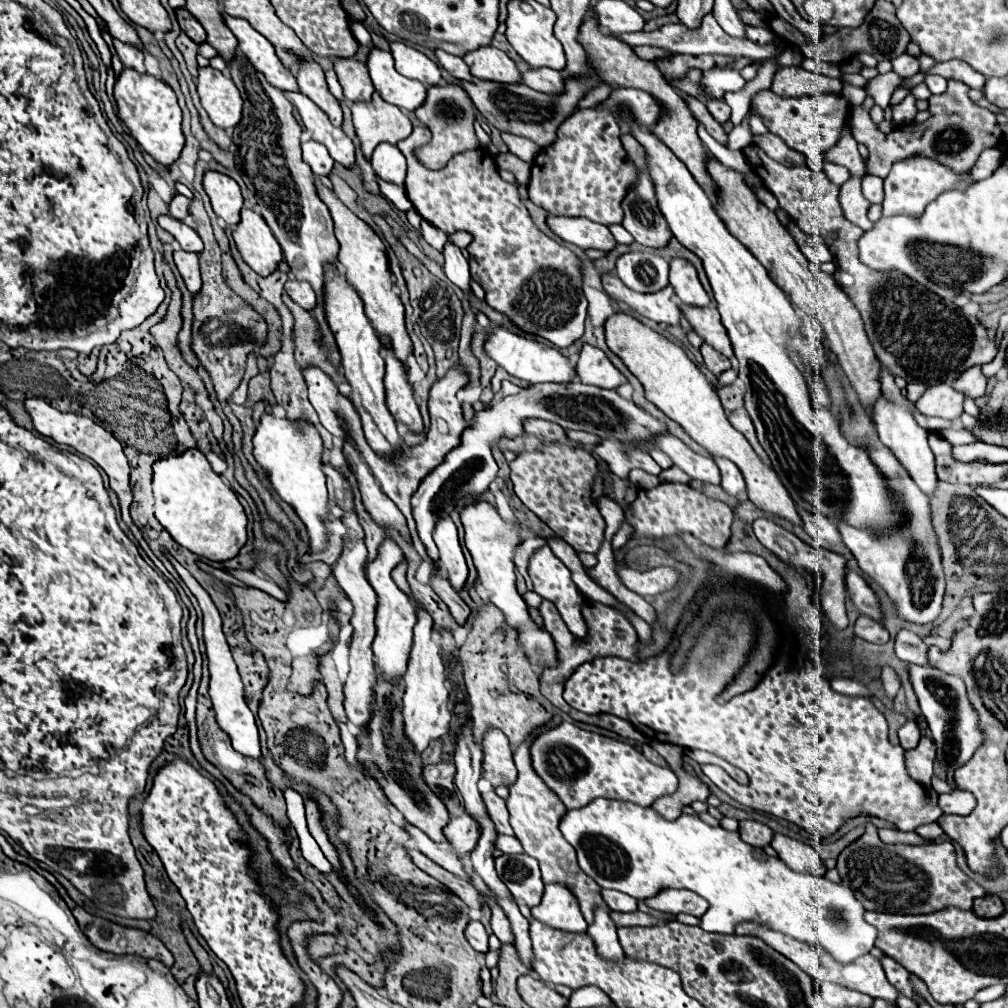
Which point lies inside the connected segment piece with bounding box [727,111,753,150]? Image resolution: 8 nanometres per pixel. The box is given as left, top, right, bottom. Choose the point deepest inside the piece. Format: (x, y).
(740, 136)

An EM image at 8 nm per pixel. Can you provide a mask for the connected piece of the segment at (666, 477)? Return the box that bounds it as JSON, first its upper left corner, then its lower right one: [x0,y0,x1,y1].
[658,466,690,484]

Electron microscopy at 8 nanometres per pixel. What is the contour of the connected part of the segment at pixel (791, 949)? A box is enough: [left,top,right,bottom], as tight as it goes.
[736,922,898,1002]

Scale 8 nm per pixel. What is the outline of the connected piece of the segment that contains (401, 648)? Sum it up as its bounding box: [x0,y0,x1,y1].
[368,540,416,680]

